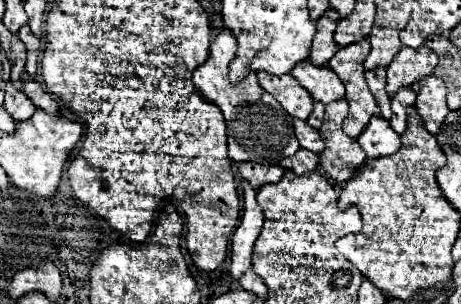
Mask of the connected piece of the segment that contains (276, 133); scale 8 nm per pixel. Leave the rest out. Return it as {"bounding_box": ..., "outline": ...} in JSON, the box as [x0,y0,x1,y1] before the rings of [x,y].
{"bounding_box":[193,28,299,164],"outline":[[[221,28],[211,44],[209,58],[203,66],[193,72],[193,84],[207,102],[219,106],[227,122],[227,142],[229,158],[235,162],[257,162],[257,164],[279,164],[281,158],[293,156],[299,150],[299,142],[293,132],[293,118],[285,114],[275,98],[261,90],[257,76],[251,72],[243,82],[231,84],[227,70],[229,62],[235,58],[237,40],[231,30]]]}

